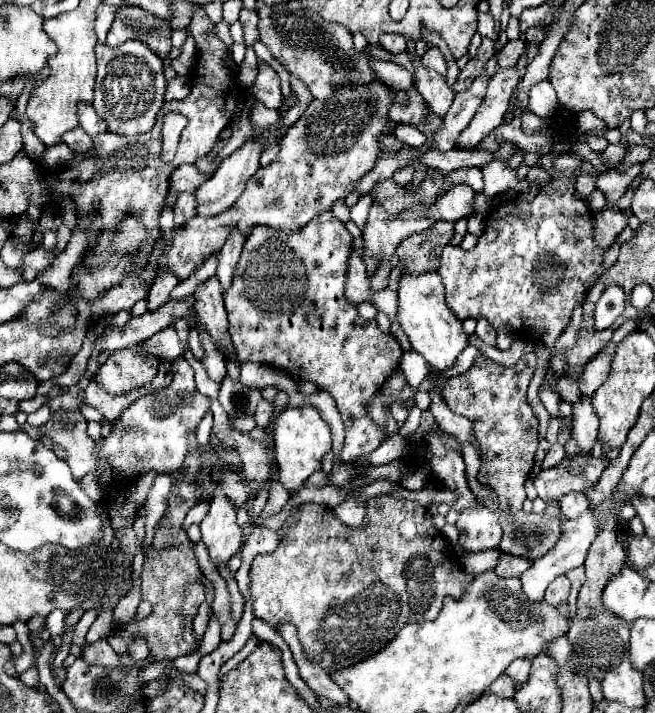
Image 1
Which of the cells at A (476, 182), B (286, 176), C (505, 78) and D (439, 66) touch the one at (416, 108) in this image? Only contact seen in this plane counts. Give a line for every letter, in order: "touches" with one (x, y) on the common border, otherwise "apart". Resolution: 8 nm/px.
A: apart
B: touches (389, 106)
C: apart
D: apart

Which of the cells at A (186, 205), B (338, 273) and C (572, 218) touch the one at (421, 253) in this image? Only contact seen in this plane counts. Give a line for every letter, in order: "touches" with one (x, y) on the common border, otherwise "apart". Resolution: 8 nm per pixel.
A: apart
B: apart
C: touches (440, 256)

